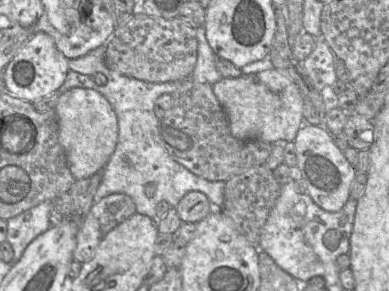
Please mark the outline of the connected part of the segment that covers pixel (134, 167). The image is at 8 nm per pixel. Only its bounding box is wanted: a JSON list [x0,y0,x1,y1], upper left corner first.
[69,45,225,222]

